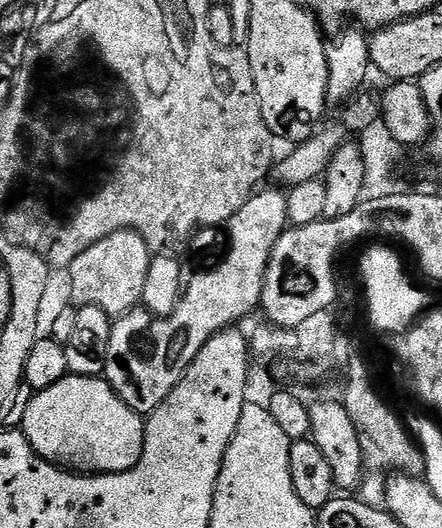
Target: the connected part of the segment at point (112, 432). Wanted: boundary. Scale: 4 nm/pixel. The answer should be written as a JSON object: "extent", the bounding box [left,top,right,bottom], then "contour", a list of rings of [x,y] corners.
{"extent":[22,375,145,474],"contour":[[[66,375],[54,382],[54,386],[39,389],[27,408],[23,409],[22,416],[22,431],[30,446],[34,446],[34,450],[43,460],[51,460],[53,464],[65,470],[77,474],[125,472],[142,458],[145,417],[126,406],[120,395],[101,377]]]}

